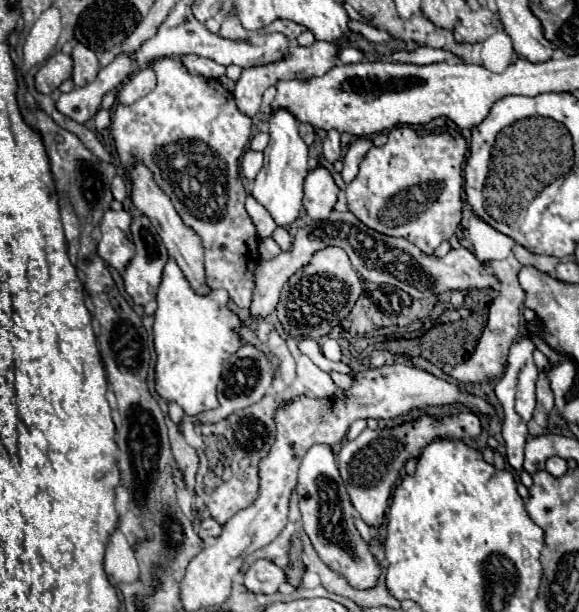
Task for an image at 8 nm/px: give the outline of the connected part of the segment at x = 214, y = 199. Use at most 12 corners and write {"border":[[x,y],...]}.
{"border":[[154,60],[112,112],[248,310],[260,262],[238,158],[252,120],[218,80]]}

